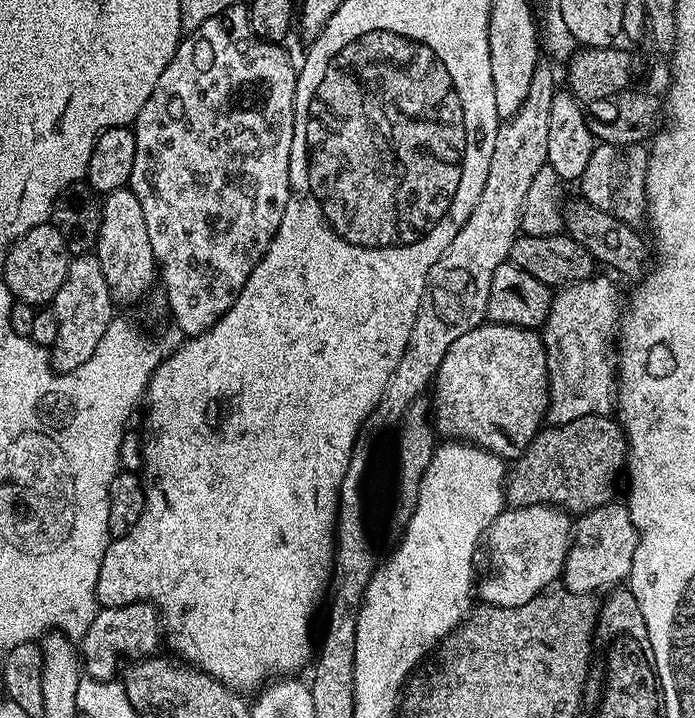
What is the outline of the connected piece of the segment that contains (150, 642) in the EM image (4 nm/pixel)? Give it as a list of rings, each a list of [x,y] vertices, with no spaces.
[[[141,602],[123,604],[117,608],[101,607],[94,622],[90,622],[90,630],[86,630],[78,651],[82,657],[83,671],[87,675],[94,679],[110,680],[121,671],[125,661],[143,660],[145,656],[153,655],[159,649],[156,648],[159,644],[162,644],[160,614],[156,611],[155,604]]]

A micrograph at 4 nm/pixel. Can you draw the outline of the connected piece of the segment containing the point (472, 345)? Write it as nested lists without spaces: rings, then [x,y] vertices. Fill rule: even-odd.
[[[479,324],[446,350],[435,388],[430,415],[441,437],[474,444],[505,462],[515,462],[548,415],[548,363],[541,333],[509,324]]]

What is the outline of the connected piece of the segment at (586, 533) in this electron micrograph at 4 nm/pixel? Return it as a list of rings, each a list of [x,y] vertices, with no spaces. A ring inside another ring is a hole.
[[[613,500],[583,513],[574,524],[572,543],[562,571],[563,587],[572,593],[591,595],[604,586],[618,586],[629,578],[634,566],[637,532],[625,503]]]

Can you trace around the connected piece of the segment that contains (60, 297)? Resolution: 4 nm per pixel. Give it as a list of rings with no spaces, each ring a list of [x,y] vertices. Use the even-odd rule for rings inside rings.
[[[76,254],[69,259],[68,277],[66,282],[62,282],[50,307],[60,323],[58,338],[50,349],[53,369],[61,373],[85,367],[91,361],[94,350],[98,350],[100,343],[107,337],[108,328],[114,323],[114,301],[106,286],[106,278],[102,278],[102,266],[96,255]]]

